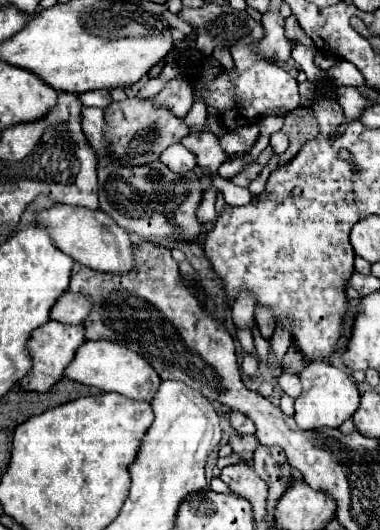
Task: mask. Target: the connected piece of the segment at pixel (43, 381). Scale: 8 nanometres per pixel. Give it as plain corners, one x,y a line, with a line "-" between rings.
47,322
41,328
37,328
27,342
27,352
33,360
31,370
27,372
27,376
19,382
19,386
23,390
31,390
31,392
47,392
55,382
59,382
63,378
63,370
69,366
69,362
73,360
77,348
85,342
85,328
79,326
67,326
61,322

